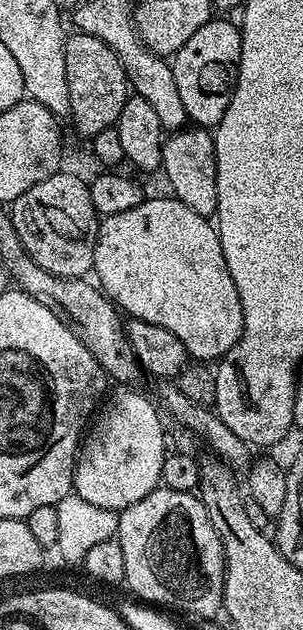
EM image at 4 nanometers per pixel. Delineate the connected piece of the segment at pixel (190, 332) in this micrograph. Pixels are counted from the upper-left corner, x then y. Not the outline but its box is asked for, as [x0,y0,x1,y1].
[92,195,243,362]

